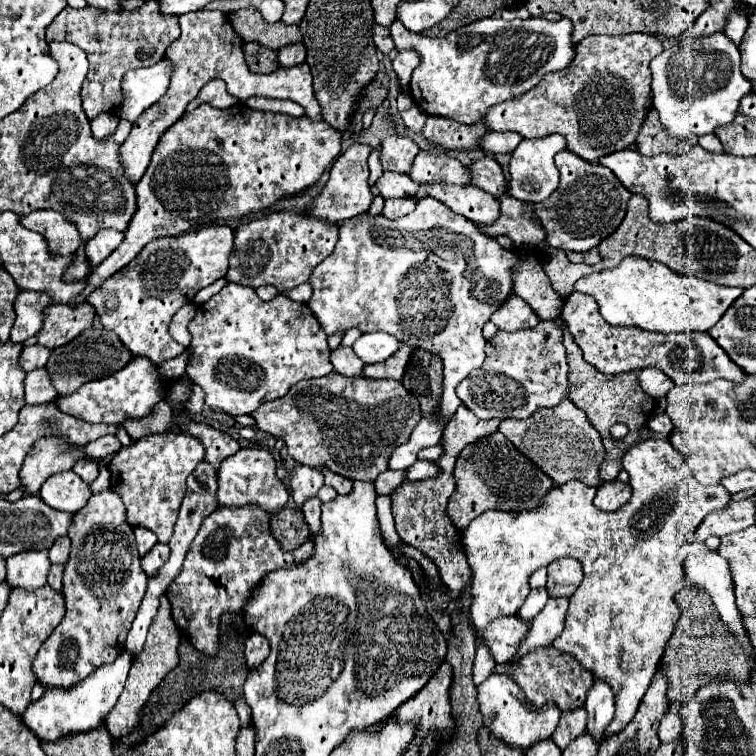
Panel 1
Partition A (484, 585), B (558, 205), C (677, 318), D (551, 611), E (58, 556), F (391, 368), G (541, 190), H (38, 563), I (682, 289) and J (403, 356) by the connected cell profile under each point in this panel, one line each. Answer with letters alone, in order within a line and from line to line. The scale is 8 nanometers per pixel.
A
B
C I
D
E
F J
G
H

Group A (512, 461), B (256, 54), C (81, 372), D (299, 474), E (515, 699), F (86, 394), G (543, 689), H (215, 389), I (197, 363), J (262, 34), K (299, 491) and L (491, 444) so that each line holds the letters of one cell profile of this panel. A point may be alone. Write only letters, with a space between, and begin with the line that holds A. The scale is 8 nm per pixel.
A L
B
C
D K
E
F
G
H I
J

